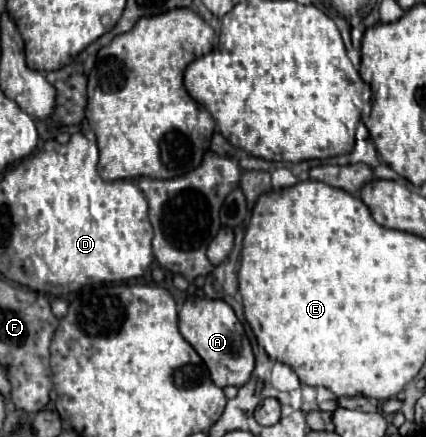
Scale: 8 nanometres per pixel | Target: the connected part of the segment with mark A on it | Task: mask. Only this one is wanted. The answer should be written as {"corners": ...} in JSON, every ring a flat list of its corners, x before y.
{"corners":[[189,298,179,312,179,332,203,358,217,386,239,388,249,382,255,366,255,356,243,324,237,320,233,308,225,300]]}

